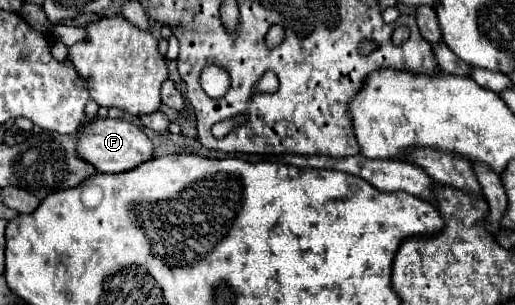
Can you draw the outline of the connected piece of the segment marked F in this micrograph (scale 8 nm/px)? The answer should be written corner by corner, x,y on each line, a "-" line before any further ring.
97,119
91,125
85,125
85,129
79,135
77,151
81,157
97,167
99,173
125,173
135,169
137,165
153,159
155,145
153,141
133,123
123,119

